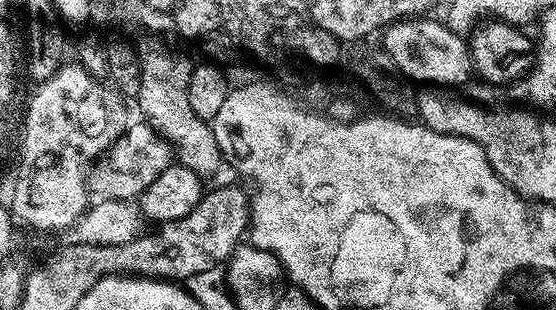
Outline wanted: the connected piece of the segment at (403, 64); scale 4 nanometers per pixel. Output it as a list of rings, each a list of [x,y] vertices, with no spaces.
[[[400,17],[382,28],[381,47],[393,57],[395,71],[419,85],[466,84],[473,75],[468,40],[446,22],[423,18],[427,17]]]

